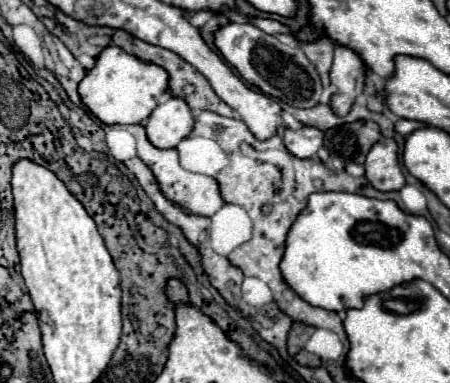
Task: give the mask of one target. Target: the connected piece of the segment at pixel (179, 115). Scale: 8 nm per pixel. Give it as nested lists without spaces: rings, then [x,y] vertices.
[[[172,96],[164,98],[146,122],[148,140],[156,148],[176,148],[194,128],[194,116],[184,100]]]

